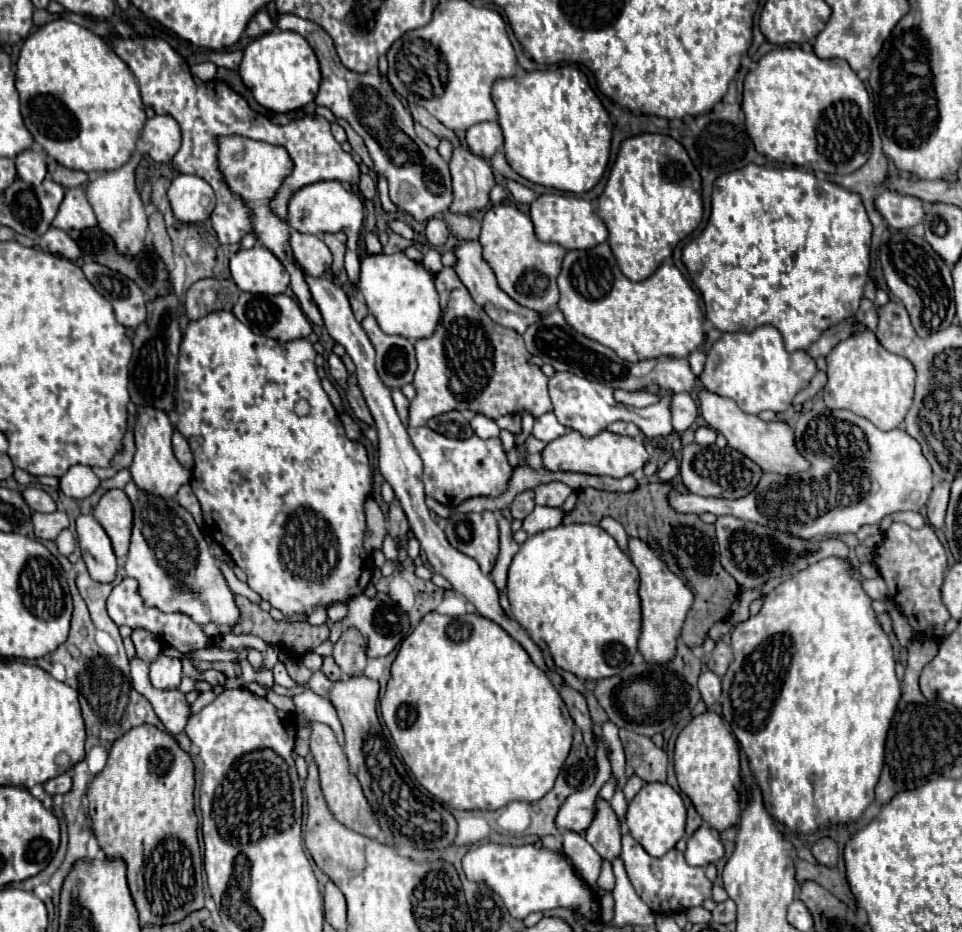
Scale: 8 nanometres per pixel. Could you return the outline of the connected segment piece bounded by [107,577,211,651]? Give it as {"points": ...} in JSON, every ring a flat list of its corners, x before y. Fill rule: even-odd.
{"points":[[125,577,113,589,113,593,109,595,109,599,107,599,107,613,113,619,113,623,117,623,119,627,121,625,127,625,131,629,137,629,137,627,147,629,147,631,155,633,159,639,163,639,163,643,171,645,173,649,197,651,197,649,203,649,203,647,209,647,211,645,211,637,207,637,203,633,203,629,197,623,193,623,187,615,183,615,183,613,161,613,157,609,145,607,143,605,143,599,137,593,137,581,135,579,129,579,129,577]]}

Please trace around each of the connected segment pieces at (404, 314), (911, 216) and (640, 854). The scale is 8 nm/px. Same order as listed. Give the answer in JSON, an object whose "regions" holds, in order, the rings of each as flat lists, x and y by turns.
{"regions":[[[403,253,395,255,369,255,361,261,359,291,365,297,369,313,377,319,387,335,401,335,409,341,433,335,441,319,439,295,433,275,427,273,423,263,407,259]],[[883,189,877,195,877,211,891,227,907,229,923,219,923,201,917,197,899,195,891,189]],[[623,833,621,841,621,859,629,875,635,893,655,911,655,913,679,913,703,903,711,897,711,881,705,877,703,867,691,867,685,861,685,855,679,849,671,849,663,857,651,857,629,833]]]}

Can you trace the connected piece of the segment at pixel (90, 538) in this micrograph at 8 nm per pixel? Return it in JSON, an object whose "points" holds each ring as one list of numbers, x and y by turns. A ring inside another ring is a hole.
{"points":[[79,515,77,539,91,579,97,583,113,583,117,577,117,557,105,529,91,515]]}

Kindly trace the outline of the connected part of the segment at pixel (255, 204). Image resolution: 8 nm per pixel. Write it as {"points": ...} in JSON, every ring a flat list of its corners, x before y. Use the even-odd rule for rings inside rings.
{"points":[[225,135,225,137,217,137,217,159,219,159,219,171,223,175,223,181,227,183,229,191,233,191,233,195,241,197,243,203,249,207,251,211,251,225,253,225,253,233,257,235,257,241,267,247,273,255,277,255,277,259,281,259,283,267,289,271,291,275,291,289,295,293,295,297,299,299,299,305,303,309,303,313,315,323,315,325,323,325,321,313,317,303,311,297,309,285,305,283,305,277,301,273,301,269,295,265,291,249,289,249,289,223,287,219,281,219,273,213,271,209,271,199,277,195,277,191,281,189,281,183,293,173,293,161,289,159,289,153,285,151,285,147,277,147,277,145,269,145,263,141,255,141,249,137,241,137,241,135]]}

